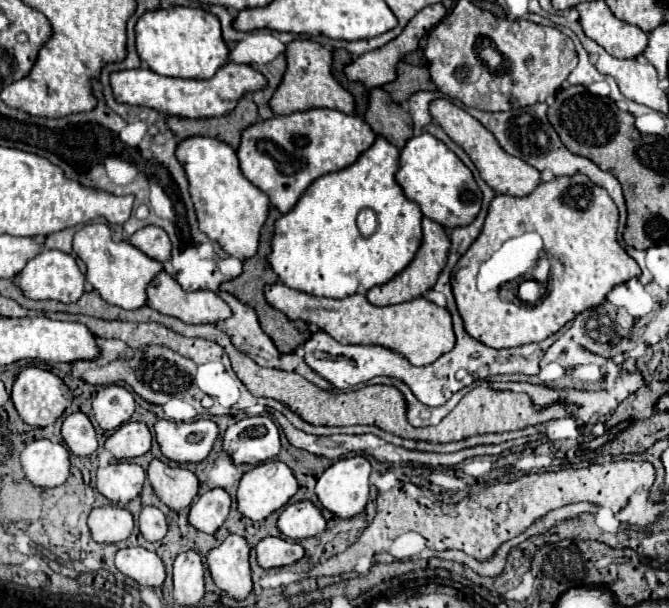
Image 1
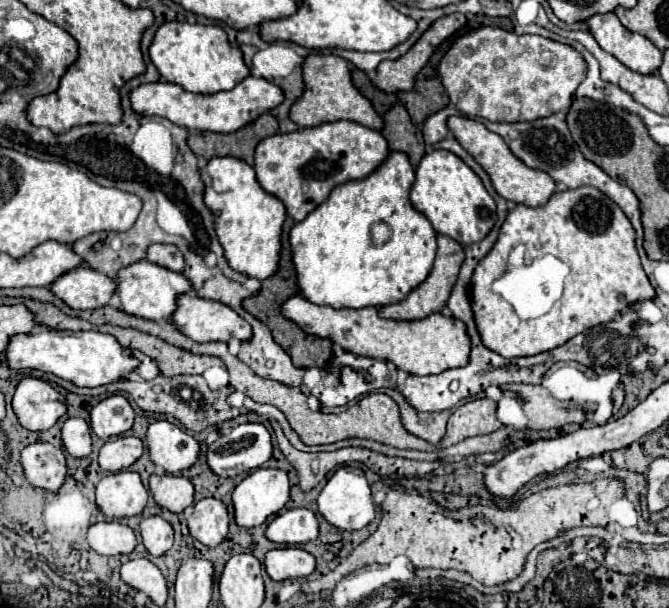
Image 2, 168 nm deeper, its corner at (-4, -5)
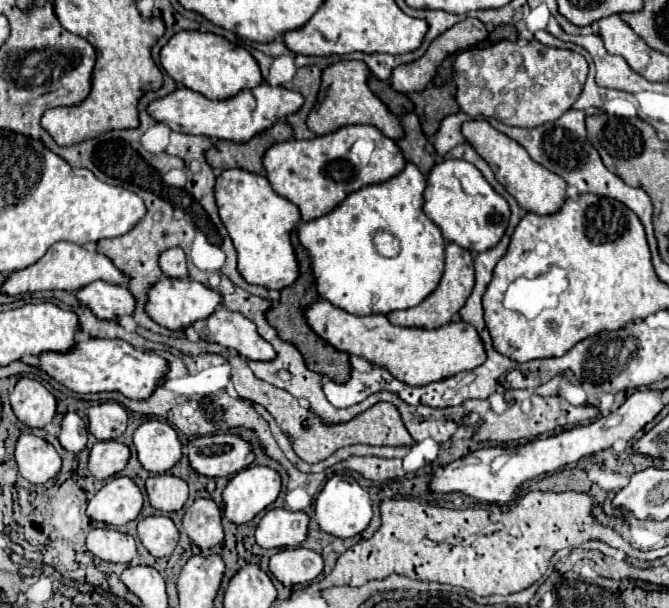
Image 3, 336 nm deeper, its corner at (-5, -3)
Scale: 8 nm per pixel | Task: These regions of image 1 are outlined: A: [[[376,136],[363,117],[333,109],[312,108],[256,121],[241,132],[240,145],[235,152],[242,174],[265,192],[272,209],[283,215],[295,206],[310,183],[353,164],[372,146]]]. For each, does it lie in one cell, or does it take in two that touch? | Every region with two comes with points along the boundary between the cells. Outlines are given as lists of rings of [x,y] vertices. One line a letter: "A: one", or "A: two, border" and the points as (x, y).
A: one

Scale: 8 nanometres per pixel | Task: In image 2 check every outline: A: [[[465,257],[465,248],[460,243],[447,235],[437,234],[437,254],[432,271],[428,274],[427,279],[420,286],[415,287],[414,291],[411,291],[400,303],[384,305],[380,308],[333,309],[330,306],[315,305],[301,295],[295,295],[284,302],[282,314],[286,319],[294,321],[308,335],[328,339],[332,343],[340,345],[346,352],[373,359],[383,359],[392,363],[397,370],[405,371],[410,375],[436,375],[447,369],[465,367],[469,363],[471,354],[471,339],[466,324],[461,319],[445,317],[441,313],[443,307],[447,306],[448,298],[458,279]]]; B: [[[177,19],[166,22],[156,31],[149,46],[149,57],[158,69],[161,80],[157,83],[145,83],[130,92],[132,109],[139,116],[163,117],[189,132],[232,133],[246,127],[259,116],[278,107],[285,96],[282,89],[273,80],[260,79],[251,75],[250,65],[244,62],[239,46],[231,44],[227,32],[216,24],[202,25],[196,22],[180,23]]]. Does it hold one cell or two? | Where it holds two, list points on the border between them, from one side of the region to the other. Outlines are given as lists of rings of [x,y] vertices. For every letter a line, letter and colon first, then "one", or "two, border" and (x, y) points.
A: two, border (378, 308), (377, 312), (381, 316), (395, 320), (413, 320), (440, 312)
B: two, border (250, 75), (229, 90), (219, 90), (210, 94), (189, 92), (179, 84), (162, 79)

